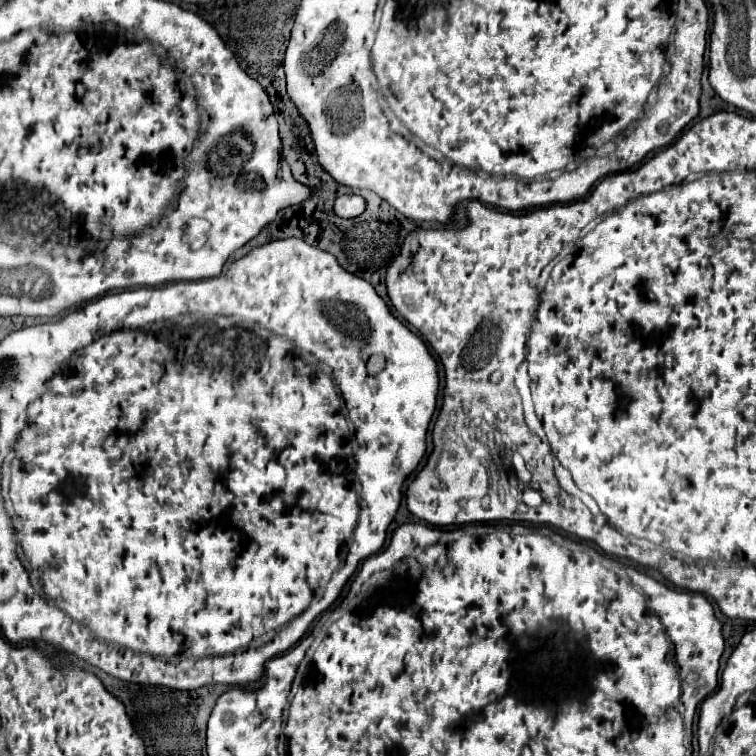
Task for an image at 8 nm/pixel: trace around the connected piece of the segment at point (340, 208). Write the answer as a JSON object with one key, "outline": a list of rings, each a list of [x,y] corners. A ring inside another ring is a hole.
{"outline":[[[340,195],[334,203],[334,211],[338,217],[352,219],[362,215],[366,209],[366,201],[360,195]]]}

